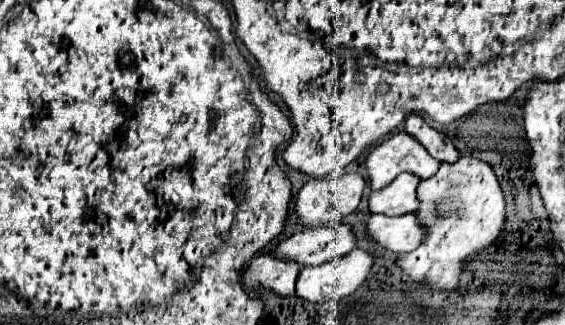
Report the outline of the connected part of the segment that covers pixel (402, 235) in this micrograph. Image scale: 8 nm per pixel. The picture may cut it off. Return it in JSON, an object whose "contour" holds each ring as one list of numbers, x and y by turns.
{"contour":[[416,212,394,218,372,214,372,218,368,220,368,232,378,244,384,244,388,250,398,254,412,252,428,234]]}

